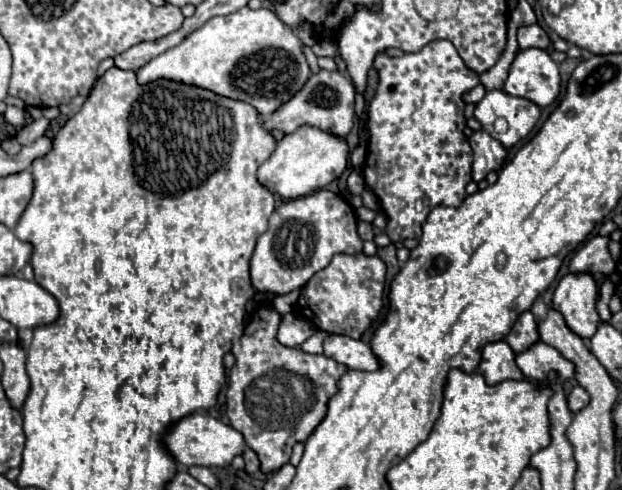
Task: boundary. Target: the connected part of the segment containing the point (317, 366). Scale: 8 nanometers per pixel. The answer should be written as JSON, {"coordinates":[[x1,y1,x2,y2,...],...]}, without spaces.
{"coordinates":[[261,304,249,324,245,326,245,334,233,340,233,356,235,366,229,372,229,390,227,390,227,416,231,426,245,436,249,448,253,448,261,460,263,472,275,472,285,462,289,462,291,448,295,442,307,440,315,426,327,414,327,400,337,392,337,380,347,370,343,364,337,364,323,354,307,354,301,348,281,346,277,342,277,330,281,324,281,314,273,308,273,304]]}

